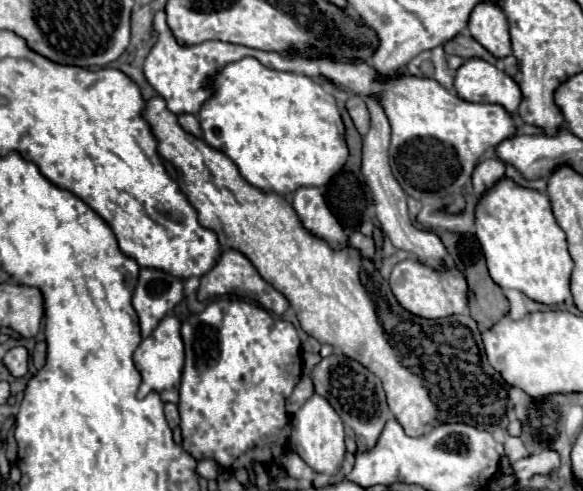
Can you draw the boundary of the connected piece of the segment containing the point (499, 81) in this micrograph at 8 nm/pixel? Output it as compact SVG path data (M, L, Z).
M469 58L457 70L455 92L467 102L499 104L509 114L515 114L521 104L519 84L493 64L479 58Z

